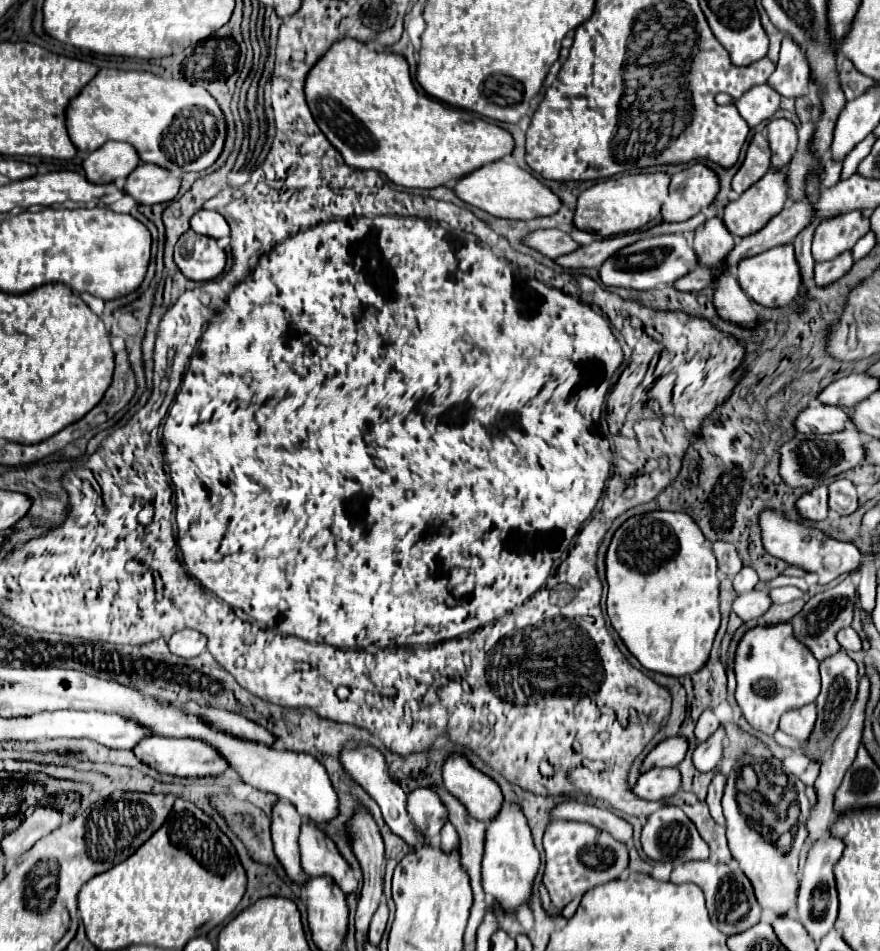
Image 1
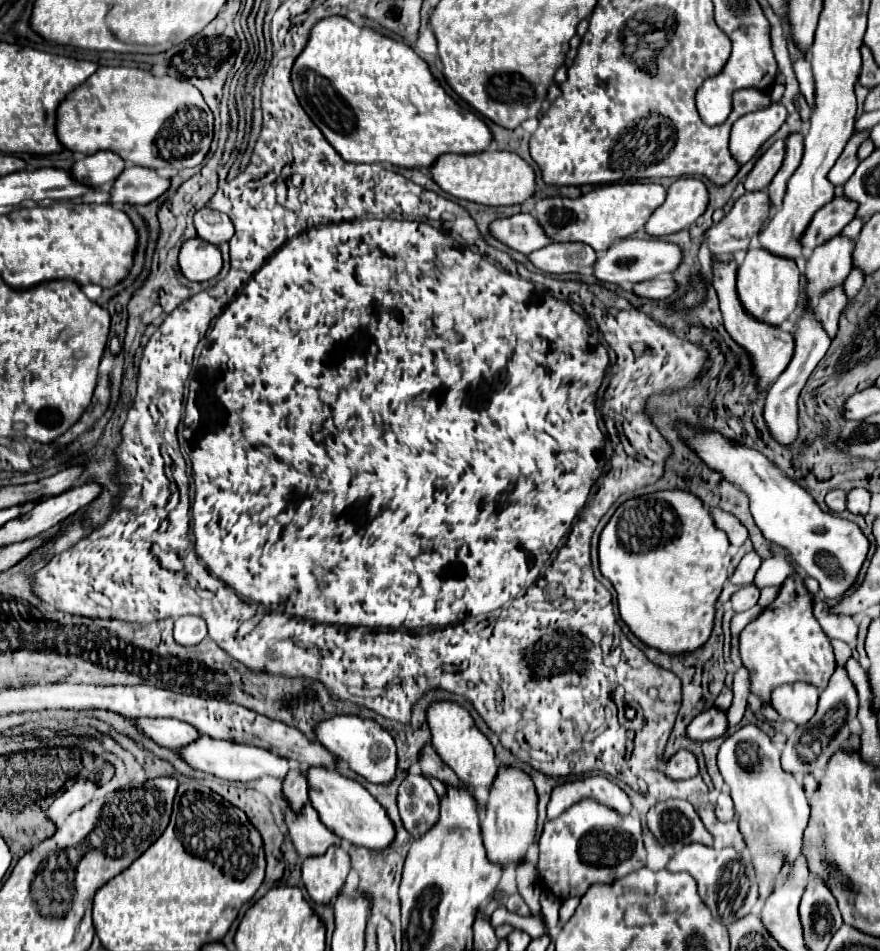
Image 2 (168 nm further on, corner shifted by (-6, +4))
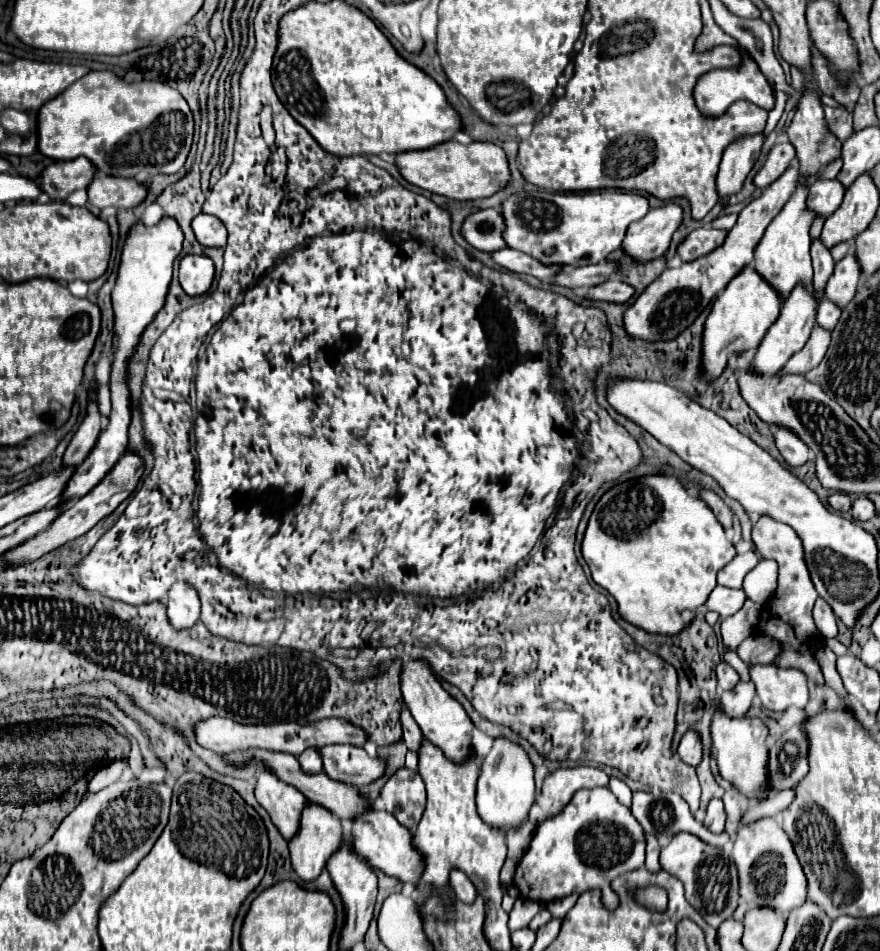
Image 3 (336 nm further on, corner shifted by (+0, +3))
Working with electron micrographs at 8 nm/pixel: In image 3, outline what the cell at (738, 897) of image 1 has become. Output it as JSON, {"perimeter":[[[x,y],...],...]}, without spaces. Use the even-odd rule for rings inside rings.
{"perimeter":[[[678,832],[678,834],[674,834],[672,842],[666,848],[662,848],[660,864],[662,864],[662,870],[676,876],[684,884],[686,900],[690,902],[692,908],[696,908],[702,914],[702,918],[712,928],[718,928],[736,910],[736,906],[738,906],[738,876],[736,876],[734,860],[724,850],[702,842],[694,834]]]}

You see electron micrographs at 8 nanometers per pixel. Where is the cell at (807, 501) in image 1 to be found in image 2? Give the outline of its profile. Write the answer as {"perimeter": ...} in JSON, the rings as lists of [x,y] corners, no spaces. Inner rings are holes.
{"perimeter":[[[834,489],[834,491],[830,491],[828,495],[826,495],[826,505],[828,505],[828,509],[830,511],[834,511],[834,513],[842,513],[844,509],[846,509],[846,491],[842,491],[842,489]]]}

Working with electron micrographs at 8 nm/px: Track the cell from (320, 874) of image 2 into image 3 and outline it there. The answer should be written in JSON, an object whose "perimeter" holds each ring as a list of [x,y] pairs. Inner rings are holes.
{"perimeter":[[[308,802],[302,810],[302,818],[300,818],[300,830],[288,840],[288,848],[290,848],[290,860],[292,860],[292,866],[294,870],[298,872],[298,876],[304,880],[304,882],[310,882],[310,880],[316,880],[322,872],[322,868],[326,866],[328,858],[332,856],[332,852],[336,852],[336,848],[340,848],[344,840],[344,832],[342,832],[342,824],[340,820],[330,812],[326,810],[324,806],[320,804],[314,804],[314,802]]]}

